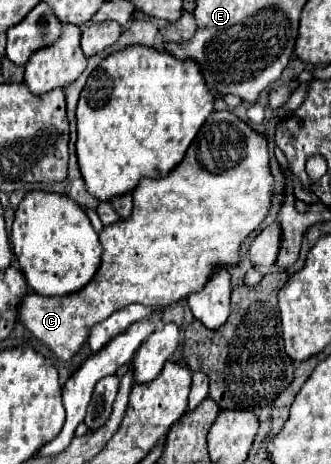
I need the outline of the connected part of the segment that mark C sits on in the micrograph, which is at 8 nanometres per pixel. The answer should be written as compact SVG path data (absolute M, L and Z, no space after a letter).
M221 110L221 112L213 112L205 124L201 126L199 134L195 136L193 144L187 148L187 154L185 158L177 164L177 168L173 168L173 172L169 172L165 178L157 178L157 180L141 180L141 184L137 184L137 188L133 190L133 212L129 218L125 220L119 220L117 224L111 224L111 226L105 226L99 234L99 240L101 240L101 246L103 246L103 260L101 260L101 266L97 270L97 274L93 276L93 280L83 286L79 292L71 292L71 294L65 294L65 296L41 296L37 292L29 292L25 294L25 298L21 300L19 304L19 322L43 344L47 344L51 348L51 352L59 358L59 360L71 360L75 356L75 352L83 346L83 342L87 340L89 336L89 330L97 324L97 322L103 322L105 318L109 318L115 310L121 310L133 302L139 302L143 306L149 306L149 308L157 308L157 306L169 306L169 304L175 304L177 300L189 296L191 292L197 292L197 288L201 288L201 284L205 284L205 280L209 278L211 274L211 268L213 266L231 266L237 262L237 256L239 256L239 248L243 244L243 240L259 228L259 224L263 222L263 218L267 216L267 210L269 210L269 204L271 204L271 190L273 190L273 176L269 172L269 152L267 152L267 140L265 136L257 134L255 130L251 130L251 126L243 120L239 120L235 114L231 114L229 110Z

